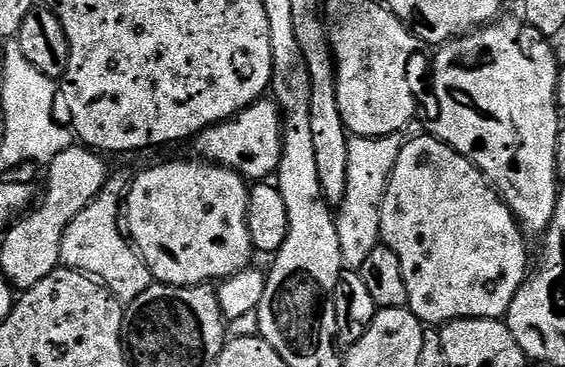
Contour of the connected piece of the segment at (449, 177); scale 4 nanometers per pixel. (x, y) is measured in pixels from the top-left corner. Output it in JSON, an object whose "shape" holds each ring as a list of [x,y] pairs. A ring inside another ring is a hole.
{"shape":[[[433,135],[411,137],[400,151],[400,159],[396,159],[396,167],[392,171],[384,195],[380,227],[381,244],[387,245],[396,255],[396,259],[400,259],[400,271],[404,271],[404,287],[408,287],[408,308],[426,327],[441,327],[448,321],[466,321],[469,317],[505,318],[512,299],[516,299],[516,291],[520,291],[520,287],[526,282],[528,268],[526,269],[525,239],[527,238],[524,236],[522,226],[514,217],[514,212],[506,206],[505,201],[498,196],[497,189],[491,186],[486,176],[473,163]]]}

